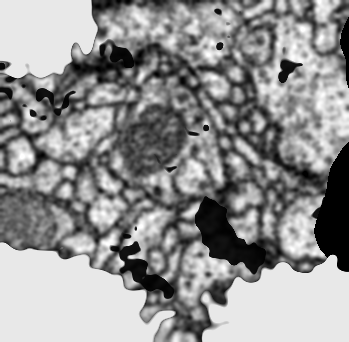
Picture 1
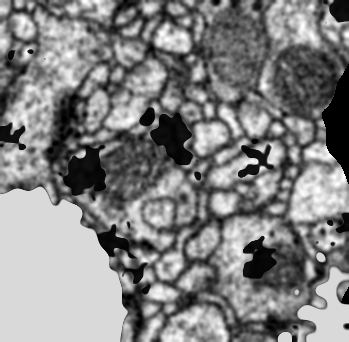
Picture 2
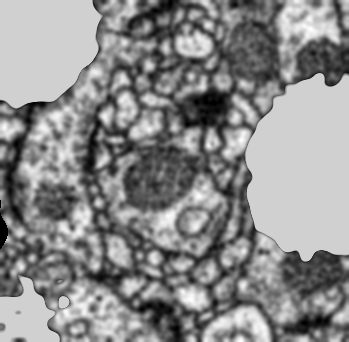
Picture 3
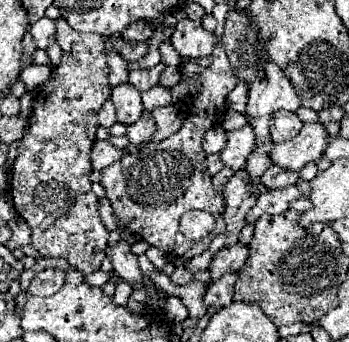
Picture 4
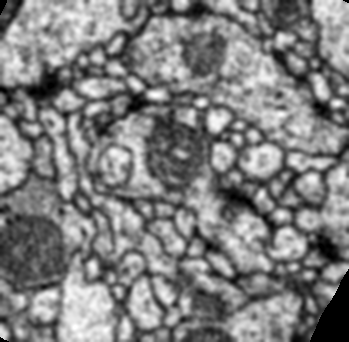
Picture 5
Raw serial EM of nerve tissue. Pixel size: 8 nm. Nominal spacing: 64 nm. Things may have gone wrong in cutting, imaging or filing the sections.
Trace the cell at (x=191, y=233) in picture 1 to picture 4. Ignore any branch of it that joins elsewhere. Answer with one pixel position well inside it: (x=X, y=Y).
(x=231, y=261)

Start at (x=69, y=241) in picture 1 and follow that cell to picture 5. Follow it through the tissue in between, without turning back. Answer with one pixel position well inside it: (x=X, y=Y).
(x=164, y=292)

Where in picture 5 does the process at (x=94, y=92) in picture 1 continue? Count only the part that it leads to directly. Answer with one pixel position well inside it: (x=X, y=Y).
(x=256, y=164)

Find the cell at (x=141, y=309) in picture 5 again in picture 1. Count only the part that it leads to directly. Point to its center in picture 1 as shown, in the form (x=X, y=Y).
(x=147, y=231)

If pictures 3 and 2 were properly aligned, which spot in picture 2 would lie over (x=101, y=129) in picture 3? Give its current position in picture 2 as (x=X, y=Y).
(x=75, y=116)

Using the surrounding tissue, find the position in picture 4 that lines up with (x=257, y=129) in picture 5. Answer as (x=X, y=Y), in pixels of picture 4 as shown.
(x=101, y=115)

